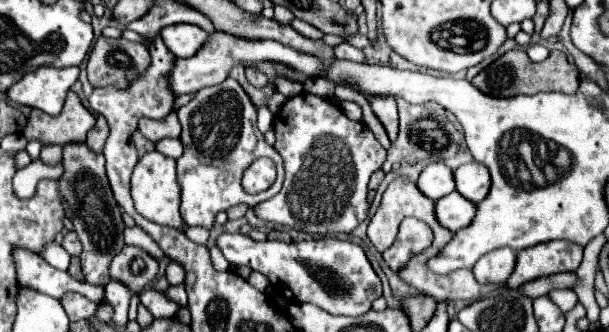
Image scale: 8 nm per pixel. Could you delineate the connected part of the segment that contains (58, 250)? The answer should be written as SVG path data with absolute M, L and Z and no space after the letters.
M55 242L47 244L41 256L43 256L51 266L55 266L57 270L67 270L67 268L69 268L71 256L63 250L63 246L59 246L59 244L55 244Z

